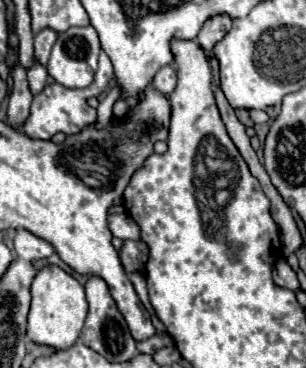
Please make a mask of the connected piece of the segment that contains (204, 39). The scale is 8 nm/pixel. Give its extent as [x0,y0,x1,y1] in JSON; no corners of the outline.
[196,16,232,56]

